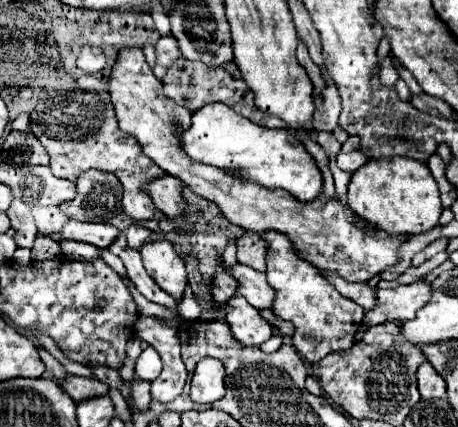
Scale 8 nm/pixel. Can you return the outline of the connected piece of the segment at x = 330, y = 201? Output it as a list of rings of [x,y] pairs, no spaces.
[[[124,47],[118,53],[118,61],[112,67],[108,77],[108,93],[112,97],[116,117],[120,129],[124,133],[136,137],[144,155],[148,155],[160,169],[168,175],[182,179],[184,185],[192,187],[200,197],[214,201],[224,217],[234,225],[240,225],[250,231],[276,229],[290,237],[300,257],[316,265],[318,269],[326,269],[332,273],[340,273],[344,281],[364,281],[384,271],[390,265],[400,261],[398,249],[410,239],[408,235],[390,235],[384,229],[368,223],[358,217],[348,203],[338,197],[318,195],[312,201],[298,201],[284,189],[264,189],[262,185],[242,181],[234,173],[224,173],[224,169],[214,169],[210,165],[202,165],[192,161],[182,149],[180,141],[176,141],[174,127],[188,125],[190,111],[186,107],[176,105],[170,97],[164,97],[164,83],[158,81],[144,59],[140,47]]]

